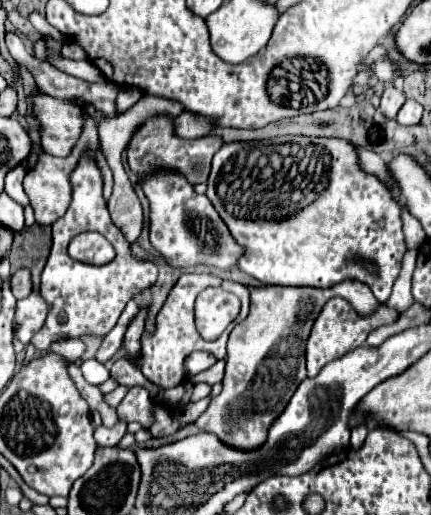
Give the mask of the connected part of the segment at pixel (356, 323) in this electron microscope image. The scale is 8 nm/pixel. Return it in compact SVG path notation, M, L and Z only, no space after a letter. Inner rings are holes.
M332 297L332 299L328 299L326 305L322 307L320 315L316 317L316 323L312 325L312 331L310 331L310 337L308 337L306 343L305 357L307 377L316 377L318 371L320 371L326 363L342 357L344 353L348 353L348 351L354 349L354 347L364 345L364 341L366 341L366 337L368 337L368 333L370 333L372 329L376 329L376 327L380 327L380 325L390 325L390 323L394 323L396 319L398 319L396 310L384 305L378 306L375 312L370 313L370 315L360 315L354 307L350 307L350 303L348 303L346 299L342 299L342 297Z

